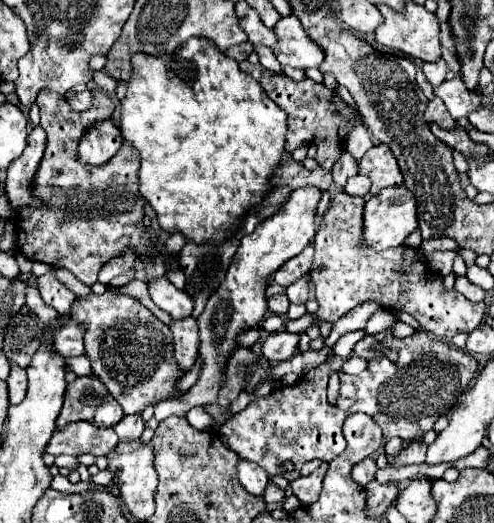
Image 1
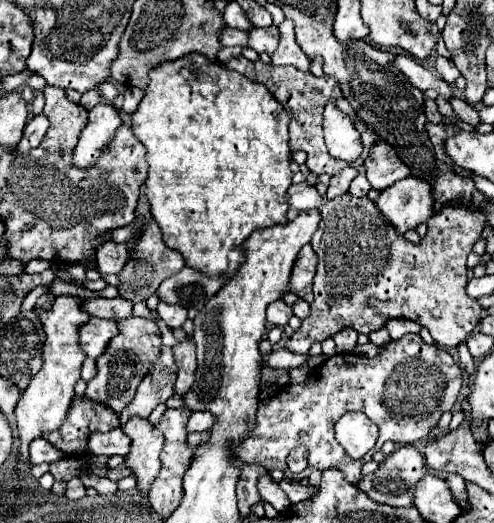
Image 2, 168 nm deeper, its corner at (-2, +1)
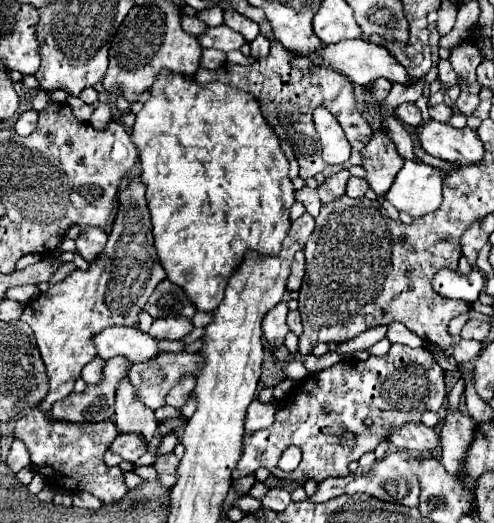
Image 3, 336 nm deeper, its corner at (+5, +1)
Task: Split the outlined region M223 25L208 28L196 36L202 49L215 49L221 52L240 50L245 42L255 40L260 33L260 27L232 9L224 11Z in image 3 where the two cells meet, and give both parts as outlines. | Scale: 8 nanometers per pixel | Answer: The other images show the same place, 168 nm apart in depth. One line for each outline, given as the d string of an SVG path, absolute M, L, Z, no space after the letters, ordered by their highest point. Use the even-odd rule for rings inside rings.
M232 9L224 11L223 19L223 25L237 32L237 35L241 35L246 43L255 40L260 33L260 27L256 23Z
M226 25L208 28L196 38L202 49L215 49L225 53L240 50L245 44L244 38Z

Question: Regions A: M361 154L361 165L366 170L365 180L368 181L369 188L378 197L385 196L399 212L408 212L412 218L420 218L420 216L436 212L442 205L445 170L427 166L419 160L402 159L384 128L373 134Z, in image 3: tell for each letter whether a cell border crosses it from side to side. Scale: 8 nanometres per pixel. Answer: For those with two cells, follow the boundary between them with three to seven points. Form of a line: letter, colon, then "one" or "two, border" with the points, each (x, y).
A: two, border (404, 159), (394, 177), (385, 195)

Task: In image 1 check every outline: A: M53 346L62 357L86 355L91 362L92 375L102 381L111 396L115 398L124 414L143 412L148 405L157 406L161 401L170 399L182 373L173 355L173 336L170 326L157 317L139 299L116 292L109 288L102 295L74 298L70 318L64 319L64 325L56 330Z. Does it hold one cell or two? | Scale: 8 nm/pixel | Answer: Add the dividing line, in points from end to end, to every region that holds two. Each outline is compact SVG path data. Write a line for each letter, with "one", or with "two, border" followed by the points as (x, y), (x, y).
A: two, border (69, 318), (73, 318), (78, 323), (85, 325), (83, 346), (86, 354)

